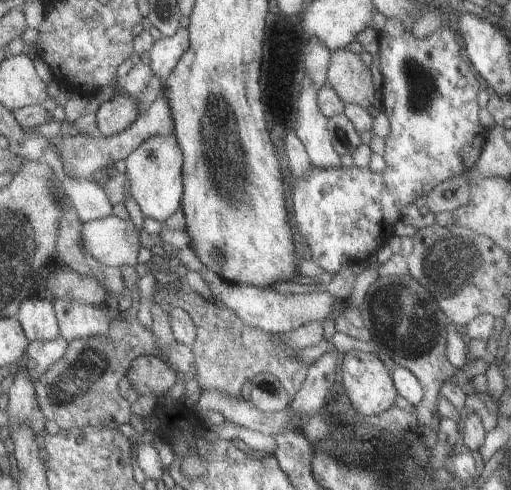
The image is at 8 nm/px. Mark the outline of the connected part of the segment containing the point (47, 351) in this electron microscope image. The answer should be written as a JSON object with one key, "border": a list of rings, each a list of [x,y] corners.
{"border":[[[64,337],[52,342],[34,342],[30,344],[25,357],[28,359],[28,370],[34,380],[45,377],[56,362],[61,362],[66,357],[71,342]]]}

